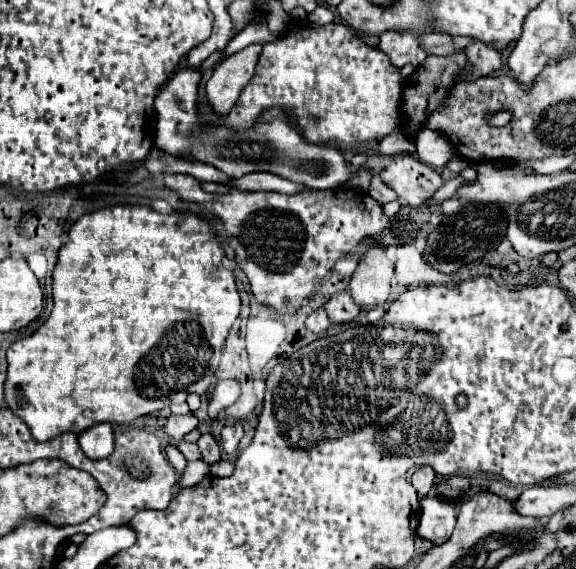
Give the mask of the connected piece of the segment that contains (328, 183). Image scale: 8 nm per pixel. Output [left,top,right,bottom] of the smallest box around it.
[154,68,352,190]

